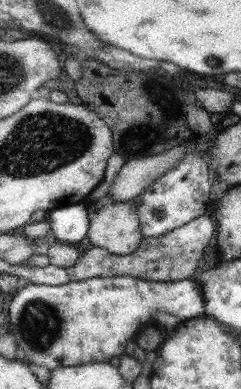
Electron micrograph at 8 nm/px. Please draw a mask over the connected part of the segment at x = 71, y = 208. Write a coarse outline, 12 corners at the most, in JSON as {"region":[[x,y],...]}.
{"region":[[84,201],[48,210],[51,233],[77,243],[88,230]]}

